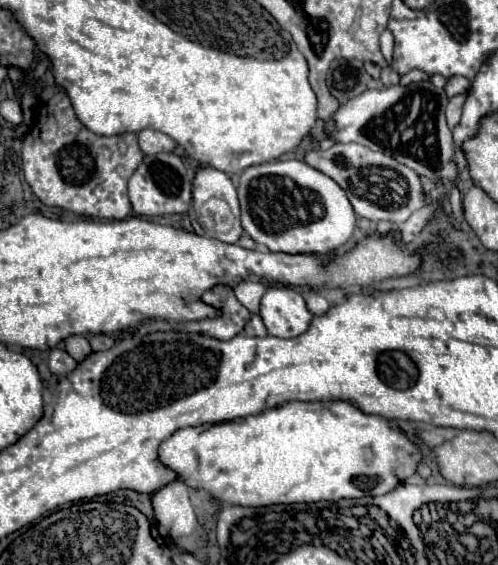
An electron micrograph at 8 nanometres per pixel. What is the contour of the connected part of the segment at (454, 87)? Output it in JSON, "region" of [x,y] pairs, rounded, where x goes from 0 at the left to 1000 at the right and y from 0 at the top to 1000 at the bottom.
{"region":[[[910,133],[910,136],[898,140],[894,165],[898,165],[902,172],[910,172],[910,168],[918,168],[918,165],[938,165],[938,158],[942,158],[942,140],[922,136],[922,133]]]}

